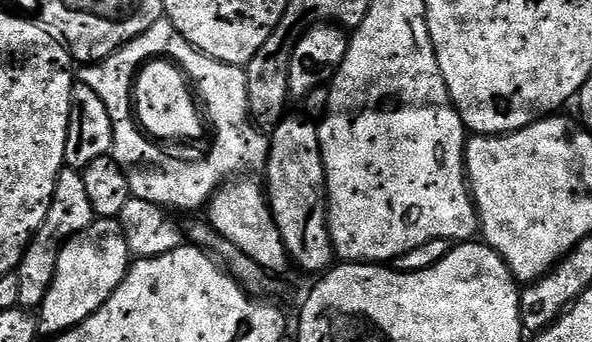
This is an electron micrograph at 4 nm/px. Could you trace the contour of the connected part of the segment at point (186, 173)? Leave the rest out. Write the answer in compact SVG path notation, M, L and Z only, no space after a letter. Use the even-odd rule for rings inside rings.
M166 18L158 20L156 24L154 24L153 26L149 26L149 30L145 34L141 34L140 36L138 36L136 40L129 41L129 43L125 45L124 48L119 48L115 53L113 53L112 56L99 61L98 64L86 65L86 67L84 67L82 71L83 71L83 76L81 72L81 82L85 86L89 86L89 90L93 90L93 94L97 94L97 98L101 98L101 102L105 102L105 110L109 110L109 118L113 122L113 146L111 147L111 156L121 166L121 170L125 174L125 178L129 178L129 186L131 187L132 197L134 197L136 201L148 200L148 202L151 203L151 204L138 204L138 202L129 203L125 206L125 210L123 210L121 214L117 217L117 223L122 231L123 237L125 238L125 242L127 243L127 248L128 250L130 250L132 257L135 257L141 260L148 260L149 258L153 258L154 256L162 256L165 251L165 245L163 245L163 212L155 204L164 204L164 206L167 208L199 208L200 207L199 209L202 209L204 205L206 205L208 201L210 201L211 198L215 196L215 194L219 192L221 188L223 188L225 182L230 181L232 178L242 177L244 174L251 174L247 172L262 173L264 169L266 169L267 155L269 154L271 145L269 143L268 137L264 135L264 133L260 132L259 129L256 128L255 123L251 121L251 111L249 110L249 90L247 89L246 71L244 71L244 69L238 68L237 66L229 66L225 62L217 62L213 58L209 58L208 56L206 56L204 52L202 52L201 50L197 50L194 46L192 46L192 44L188 40L186 40L186 38L183 37L182 34L180 34L176 30L176 28L173 27L173 25L171 25L170 20ZM163 56L179 56L179 60L183 60L183 65L185 66L177 66L177 68L173 68L171 64L167 64L167 62L161 62L161 60L163 60ZM153 58L157 60L157 64L167 64L167 116L153 116L153 114L155 114L155 112L153 112ZM169 128L177 128L177 164L171 164L171 165L168 165L168 163L166 162L161 162L161 146L163 146L163 144L165 144L165 142L169 140ZM183 158L187 158L187 162L189 163L189 166L184 166L183 164L181 164L181 160L183 160Z

